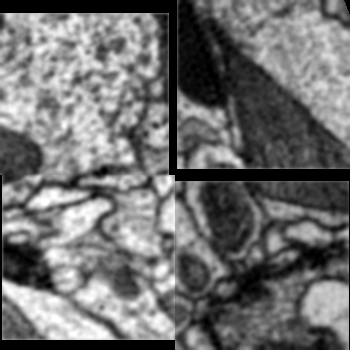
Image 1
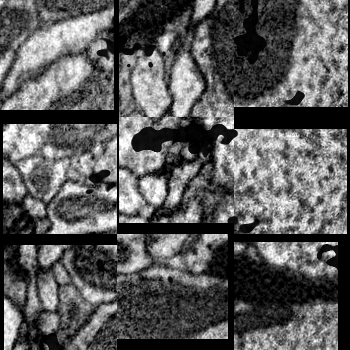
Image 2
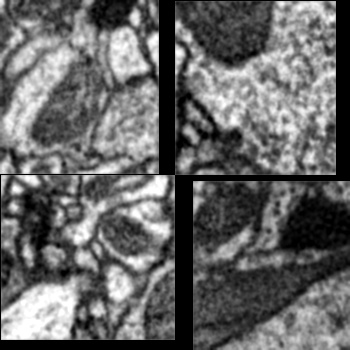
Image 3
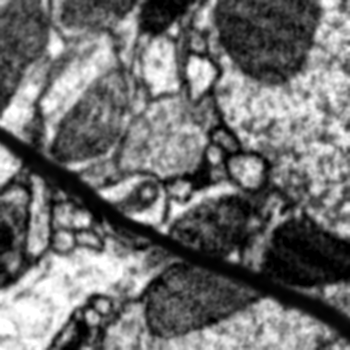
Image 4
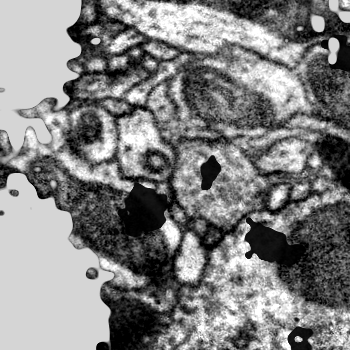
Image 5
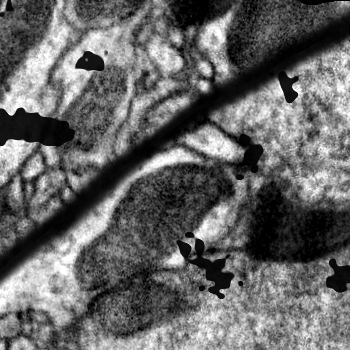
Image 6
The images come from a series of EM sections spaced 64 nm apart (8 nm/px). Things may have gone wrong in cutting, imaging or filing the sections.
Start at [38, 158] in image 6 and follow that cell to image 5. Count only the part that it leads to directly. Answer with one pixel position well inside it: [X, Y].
[158, 51]

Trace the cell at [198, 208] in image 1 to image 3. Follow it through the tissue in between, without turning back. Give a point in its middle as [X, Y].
[139, 235]

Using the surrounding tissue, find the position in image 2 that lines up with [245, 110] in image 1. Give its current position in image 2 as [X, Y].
[183, 292]

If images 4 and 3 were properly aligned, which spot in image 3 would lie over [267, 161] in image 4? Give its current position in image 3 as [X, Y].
[247, 134]

